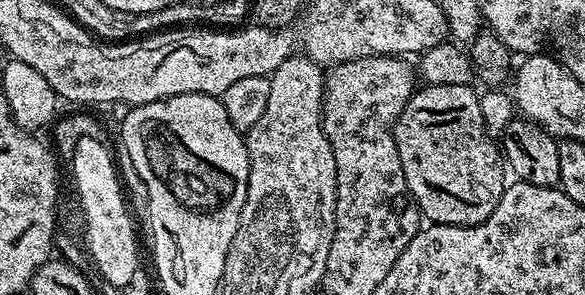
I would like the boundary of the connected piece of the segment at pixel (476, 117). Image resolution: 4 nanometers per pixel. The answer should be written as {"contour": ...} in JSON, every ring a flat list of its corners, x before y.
{"contour":[[425,85,414,92,393,125,395,147,399,151,399,163,403,163,407,187,417,200,422,218,435,225,478,225,487,219,487,215,491,215,491,211,495,211,507,184,502,150,494,134,489,133,483,123,481,99,473,91,467,85]]}

